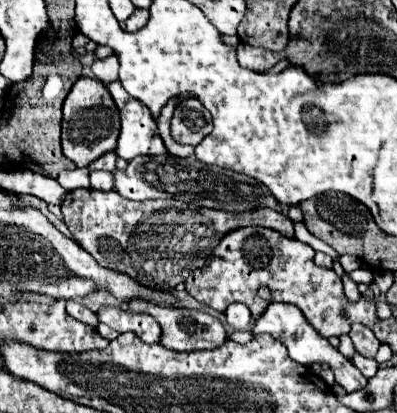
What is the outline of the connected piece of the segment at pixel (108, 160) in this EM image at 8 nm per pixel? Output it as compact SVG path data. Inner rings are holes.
M104 153L102 157L98 157L98 161L92 161L92 165L88 169L104 169L104 171L114 171L116 169L116 153Z

